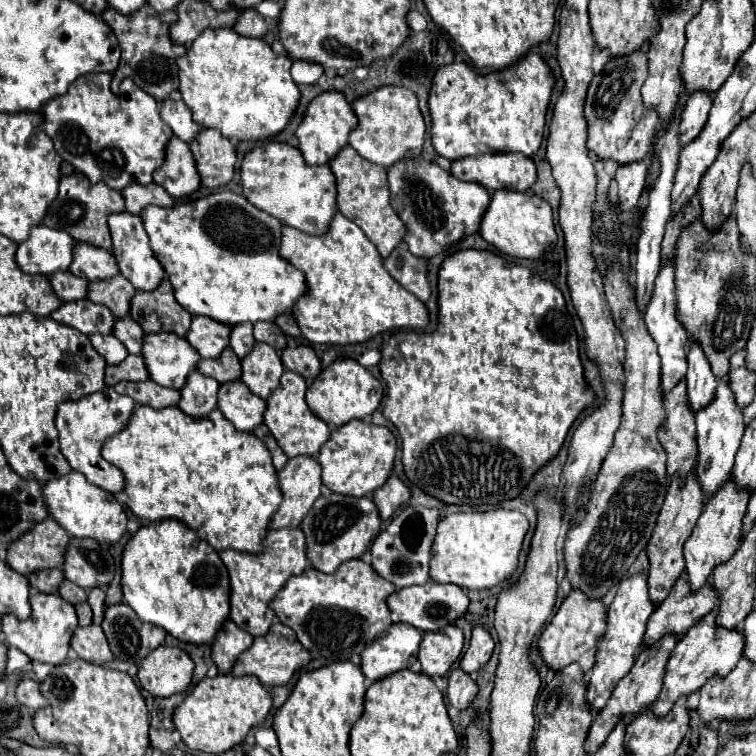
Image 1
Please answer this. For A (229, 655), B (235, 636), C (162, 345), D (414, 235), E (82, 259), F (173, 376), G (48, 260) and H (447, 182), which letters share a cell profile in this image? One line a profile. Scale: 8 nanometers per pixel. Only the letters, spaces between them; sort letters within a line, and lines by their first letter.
A B
C F
D H
E
G

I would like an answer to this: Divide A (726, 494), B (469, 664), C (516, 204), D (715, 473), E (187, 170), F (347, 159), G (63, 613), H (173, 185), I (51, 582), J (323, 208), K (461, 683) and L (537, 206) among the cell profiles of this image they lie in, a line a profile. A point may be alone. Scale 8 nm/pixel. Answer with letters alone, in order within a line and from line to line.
A
B
C L
D
E H
F
G
I
J
K

